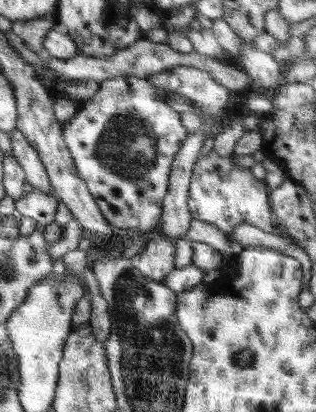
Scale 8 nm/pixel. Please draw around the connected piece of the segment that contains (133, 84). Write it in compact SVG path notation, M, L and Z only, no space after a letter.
M131 75L105 79L96 93L78 107L75 116L61 124L64 129L62 138L87 191L95 199L107 222L118 231L125 234L155 233L160 224L162 202L168 192L172 164L187 134L179 113L167 106L161 89L147 79Z

